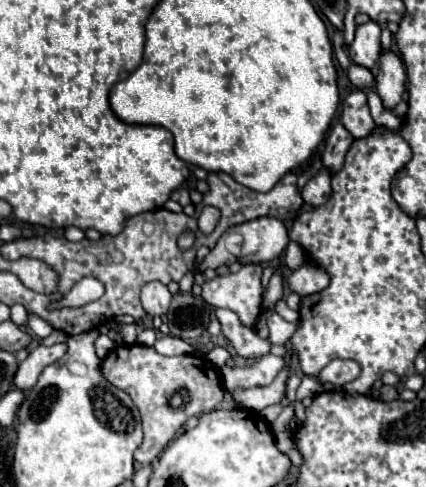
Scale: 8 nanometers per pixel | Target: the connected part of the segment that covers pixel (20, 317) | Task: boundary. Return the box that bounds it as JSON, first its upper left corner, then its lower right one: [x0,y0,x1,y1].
[10,305,28,327]

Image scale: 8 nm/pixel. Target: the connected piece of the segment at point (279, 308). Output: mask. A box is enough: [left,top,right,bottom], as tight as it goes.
[275,299,299,322]

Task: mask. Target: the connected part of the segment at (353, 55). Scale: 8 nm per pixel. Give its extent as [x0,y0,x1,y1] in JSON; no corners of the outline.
[348,21,380,69]

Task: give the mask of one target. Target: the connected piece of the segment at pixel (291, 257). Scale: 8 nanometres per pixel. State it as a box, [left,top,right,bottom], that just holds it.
[286,241,304,269]

